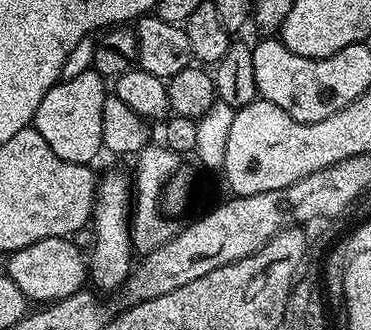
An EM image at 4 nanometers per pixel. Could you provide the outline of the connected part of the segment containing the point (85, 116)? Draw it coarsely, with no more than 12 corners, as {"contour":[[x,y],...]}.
{"contour":[[94,70],[60,79],[33,127],[65,162],[104,151],[109,84]]}

